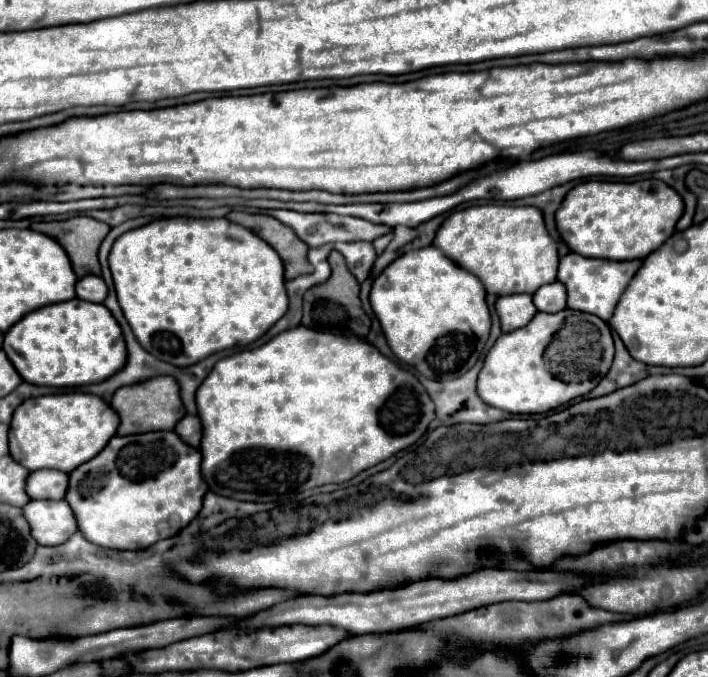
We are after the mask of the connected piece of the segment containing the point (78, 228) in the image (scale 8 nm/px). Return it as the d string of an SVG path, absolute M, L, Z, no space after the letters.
M74 216L60 222L32 222L30 228L52 236L68 252L78 278L100 274L98 248L110 230L108 224L88 216Z

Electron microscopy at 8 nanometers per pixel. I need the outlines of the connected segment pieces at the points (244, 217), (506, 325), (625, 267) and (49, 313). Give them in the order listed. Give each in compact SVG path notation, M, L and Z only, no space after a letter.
M230 212L228 218L258 232L258 236L280 254L284 262L286 280L292 280L300 274L308 274L312 270L312 264L308 264L306 258L308 246L292 232L292 228L280 224L280 220L266 214L248 214L248 212Z
M510 294L510 296L498 298L496 312L498 312L500 322L502 322L502 332L512 332L512 330L522 328L524 324L528 324L528 320L532 320L532 316L538 310L532 302L532 296Z
M576 252L566 254L560 260L558 280L568 290L568 308L588 312L588 314L596 314L596 316L600 316L602 320L608 322L612 318L612 312L614 312L624 288L628 286L628 280L636 274L640 264L642 264L642 260L612 262L612 260L604 260L604 258L584 258Z
M80 298L66 300L64 304L48 304L30 312L20 322L16 322L4 336L4 352L12 360L14 368L20 372L24 382L38 386L56 386L56 388L72 388L82 384L96 384L112 374L116 374L126 362L126 344L122 338L122 330L110 310L104 304L86 302Z

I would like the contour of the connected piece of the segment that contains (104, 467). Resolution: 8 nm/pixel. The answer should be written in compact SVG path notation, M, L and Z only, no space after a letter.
M174 430L132 434L132 436L114 436L108 446L90 462L84 462L74 472L70 472L70 488L66 492L66 500L72 506L78 530L92 544L100 544L104 548L116 550L146 550L158 540L176 536L182 528L186 528L202 510L204 494L208 492L208 484L204 484L204 476L200 472L200 450L184 444Z

